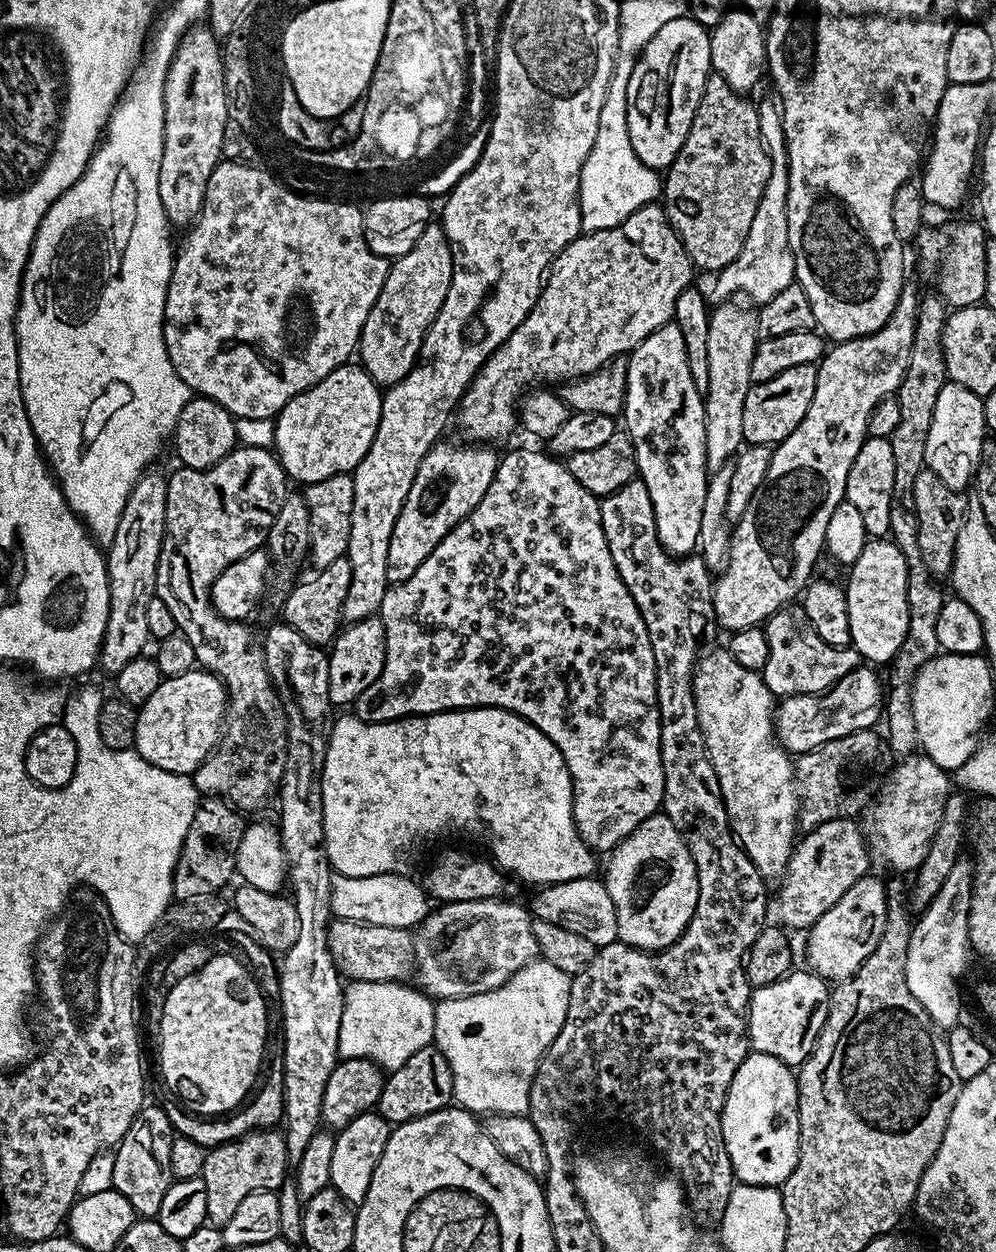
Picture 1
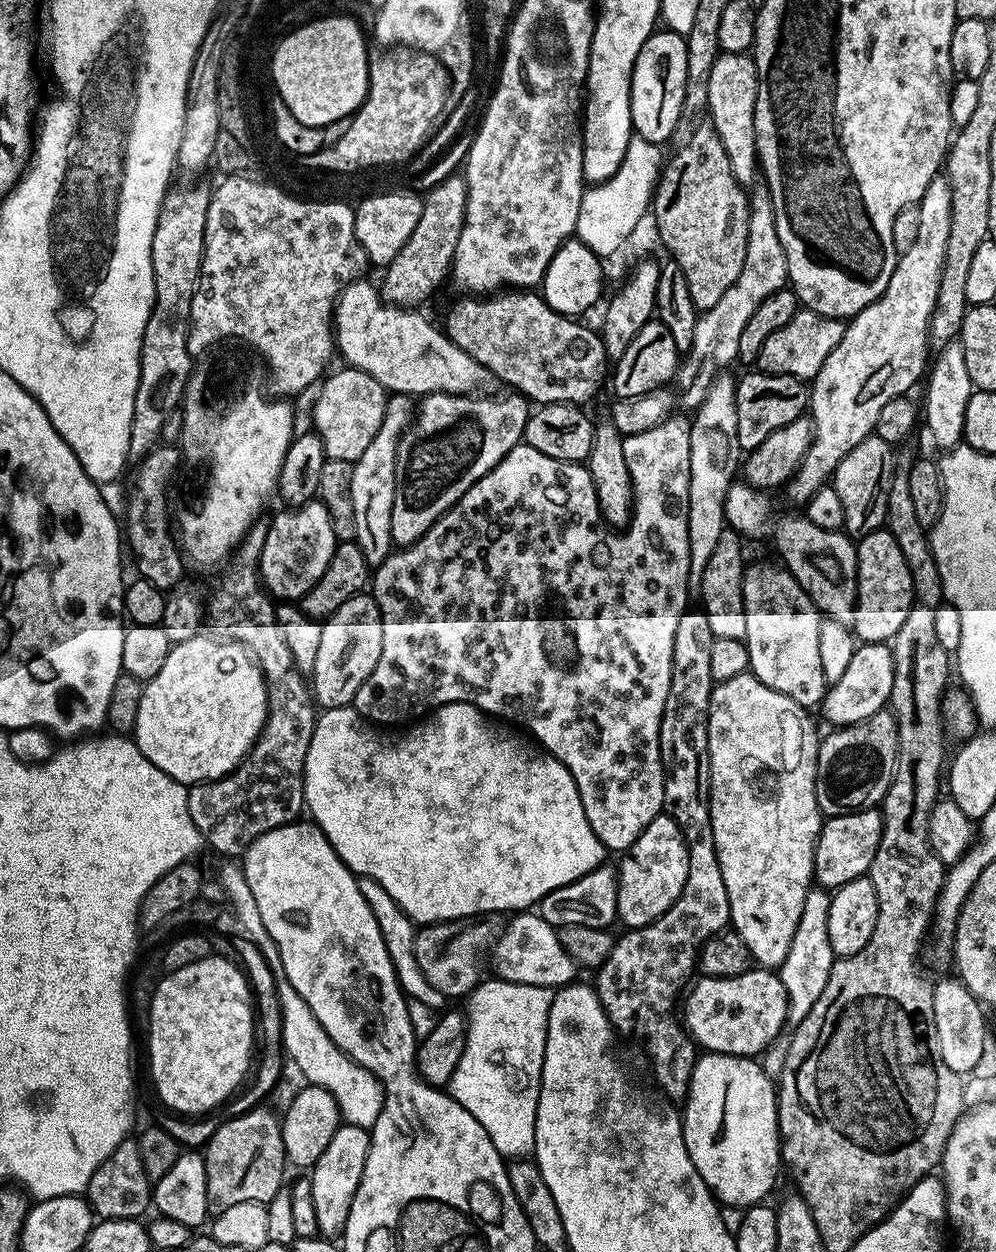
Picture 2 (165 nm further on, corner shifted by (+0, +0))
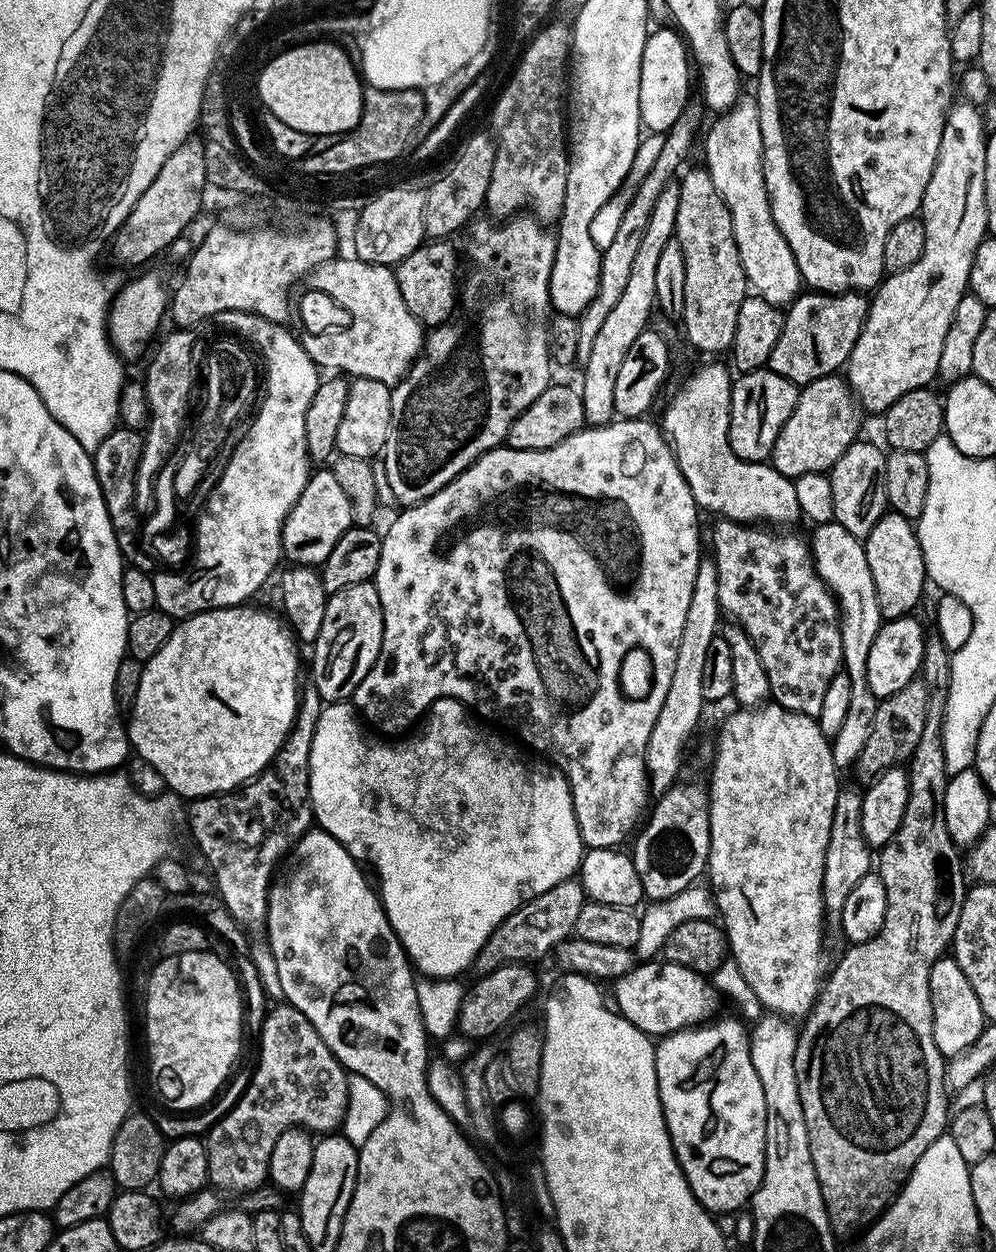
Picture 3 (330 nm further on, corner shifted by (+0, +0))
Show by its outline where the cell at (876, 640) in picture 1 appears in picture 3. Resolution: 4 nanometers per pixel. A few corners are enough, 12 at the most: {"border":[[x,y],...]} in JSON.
{"border":[[889,511],[863,537],[881,617],[926,585],[913,521]]}

